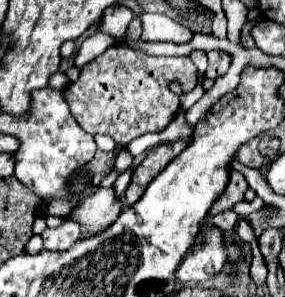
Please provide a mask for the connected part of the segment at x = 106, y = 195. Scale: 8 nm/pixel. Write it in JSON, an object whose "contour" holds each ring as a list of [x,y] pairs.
{"contour":[[[93,187],[94,193],[81,199],[81,203],[65,217],[81,225],[81,239],[103,233],[123,211],[121,199],[117,199],[115,187]]]}

